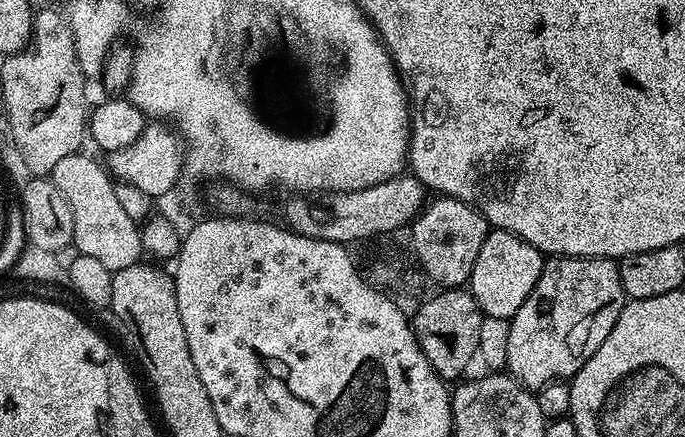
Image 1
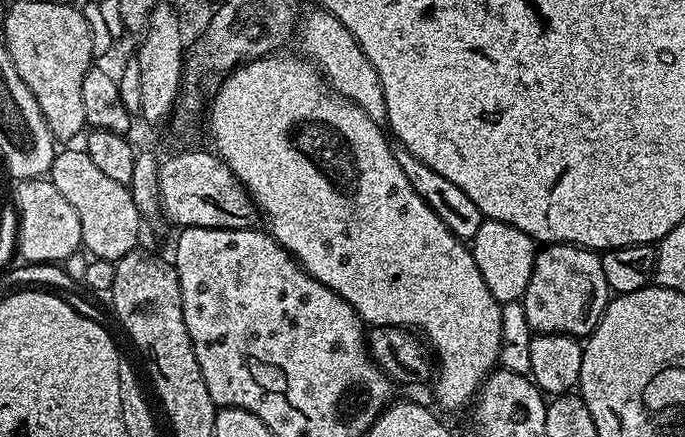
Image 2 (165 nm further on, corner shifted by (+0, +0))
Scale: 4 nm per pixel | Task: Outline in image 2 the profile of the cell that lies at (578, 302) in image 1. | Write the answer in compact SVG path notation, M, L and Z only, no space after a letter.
M549 244L537 251L530 286L526 286L522 301L525 320L533 333L562 332L587 338L596 329L610 299L600 257L599 251L577 248L574 244Z

